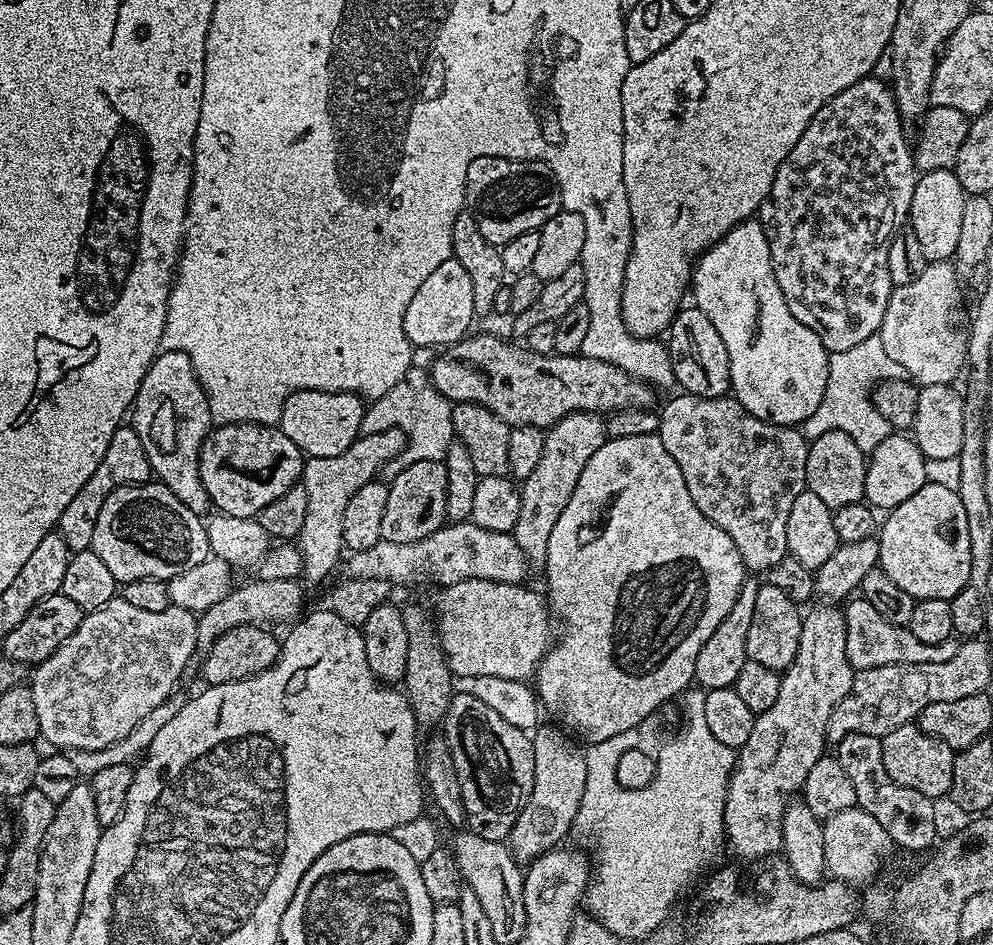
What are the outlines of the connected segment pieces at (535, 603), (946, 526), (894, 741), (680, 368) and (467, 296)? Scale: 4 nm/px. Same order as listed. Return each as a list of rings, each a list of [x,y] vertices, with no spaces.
[[[470,578],[466,582],[447,585],[440,596],[440,609],[434,612],[436,634],[440,638],[440,649],[453,677],[488,676],[491,680],[531,681],[536,675],[545,654],[553,643],[553,617],[545,597],[524,584],[490,582],[482,578]]]
[[[924,484],[918,494],[910,494],[906,502],[897,508],[891,509],[883,517],[878,528],[880,541],[880,562],[878,567],[906,594],[915,600],[926,598],[942,598],[952,600],[958,590],[969,587],[970,584],[970,530],[966,526],[966,509],[962,506],[962,498],[958,498],[955,488],[938,486],[937,484]]]
[[[916,722],[898,726],[882,737],[882,762],[886,762],[886,774],[890,774],[898,786],[918,790],[918,794],[926,794],[933,802],[939,801],[939,796],[947,797],[952,791],[955,757],[954,749],[938,738],[930,738]]]
[[[684,306],[677,311],[672,326],[666,333],[666,347],[676,383],[687,395],[702,398],[729,395],[732,386],[730,358],[726,354],[722,337],[719,336],[718,330],[714,330],[714,322],[706,318],[702,309]]]
[[[455,260],[442,262],[430,273],[426,282],[414,290],[414,298],[410,298],[410,306],[406,306],[404,315],[404,333],[406,338],[417,349],[436,348],[457,344],[459,340],[469,335],[468,328],[474,321],[474,293],[472,293],[470,277],[462,264]]]

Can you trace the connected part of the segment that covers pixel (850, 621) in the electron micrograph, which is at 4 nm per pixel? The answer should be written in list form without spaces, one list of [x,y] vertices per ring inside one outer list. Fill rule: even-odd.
[[[852,598],[843,605],[846,622],[846,658],[853,669],[873,668],[874,666],[890,666],[891,664],[933,664],[946,662],[946,658],[954,658],[958,644],[955,639],[937,644],[918,642],[914,634],[903,624],[891,624],[870,606],[863,598]]]

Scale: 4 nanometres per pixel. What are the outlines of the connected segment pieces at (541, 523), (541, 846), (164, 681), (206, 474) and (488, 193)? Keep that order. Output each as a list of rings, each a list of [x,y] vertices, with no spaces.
[[[575,412],[545,431],[538,467],[530,473],[530,478],[522,481],[518,522],[514,522],[511,532],[518,542],[518,550],[524,552],[529,565],[543,565],[546,546],[550,546],[550,533],[558,523],[562,510],[566,510],[566,502],[570,502],[570,494],[574,494],[574,486],[578,486],[582,470],[586,470],[586,462],[590,462],[594,450],[604,445],[605,439],[605,421],[595,412]]]
[[[555,723],[546,724],[531,733],[534,750],[534,790],[526,806],[516,815],[516,821],[506,841],[512,849],[512,855],[520,862],[531,862],[552,851],[563,841],[560,839],[568,831],[573,831],[578,806],[586,790],[585,749],[563,727]]]
[[[113,598],[110,602],[106,602],[106,606],[87,613],[84,621],[78,626],[78,630],[74,630],[74,634],[70,634],[70,638],[66,638],[66,642],[62,642],[62,646],[58,646],[58,650],[54,650],[54,654],[50,654],[50,658],[46,658],[31,669],[30,687],[34,698],[34,710],[38,710],[39,735],[49,739],[59,750],[69,748],[90,751],[102,750],[103,747],[108,747],[112,743],[118,742],[119,739],[124,739],[130,731],[138,726],[146,714],[149,714],[156,706],[161,706],[165,699],[177,691],[176,683],[179,682],[180,675],[187,668],[192,654],[198,650],[196,643],[197,619],[197,613],[190,610],[169,606],[161,611],[145,611],[140,607],[130,606],[130,603],[121,598]]]
[[[222,424],[213,427],[200,445],[198,474],[211,507],[217,513],[246,518],[259,517],[270,502],[301,483],[306,457],[279,426]]]
[[[497,156],[474,158],[466,170],[464,179],[464,202],[467,211],[471,212],[474,222],[478,222],[478,230],[486,242],[497,246],[510,242],[510,238],[518,238],[518,234],[537,231],[554,214],[562,210],[562,193],[552,171],[536,160],[507,160]]]

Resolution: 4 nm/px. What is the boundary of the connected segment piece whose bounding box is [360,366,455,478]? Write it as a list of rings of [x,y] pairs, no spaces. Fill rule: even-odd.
[[[419,366],[408,368],[402,376],[380,399],[371,401],[363,414],[360,430],[368,433],[384,433],[388,429],[400,429],[404,432],[404,450],[399,457],[384,467],[387,477],[396,476],[405,464],[418,461],[444,460],[450,445],[454,443],[455,432],[452,422],[452,404],[432,384],[429,373]]]

